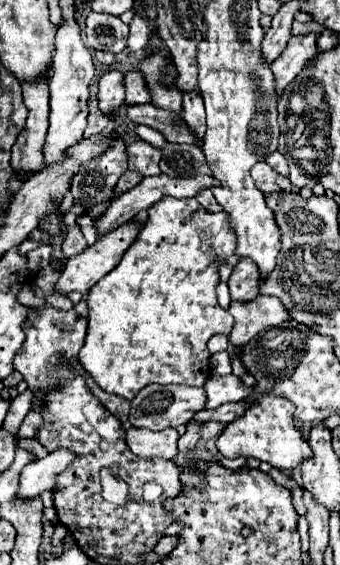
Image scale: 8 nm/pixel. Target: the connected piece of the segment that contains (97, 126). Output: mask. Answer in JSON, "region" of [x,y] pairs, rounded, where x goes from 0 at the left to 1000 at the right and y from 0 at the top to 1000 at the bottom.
{"region":[[[271,172],[259,179],[259,196],[265,196],[265,204],[259,204],[259,225],[247,232],[247,242],[288,239],[318,225],[318,211],[300,207],[300,196],[288,196],[288,175],[282,172]]]}

